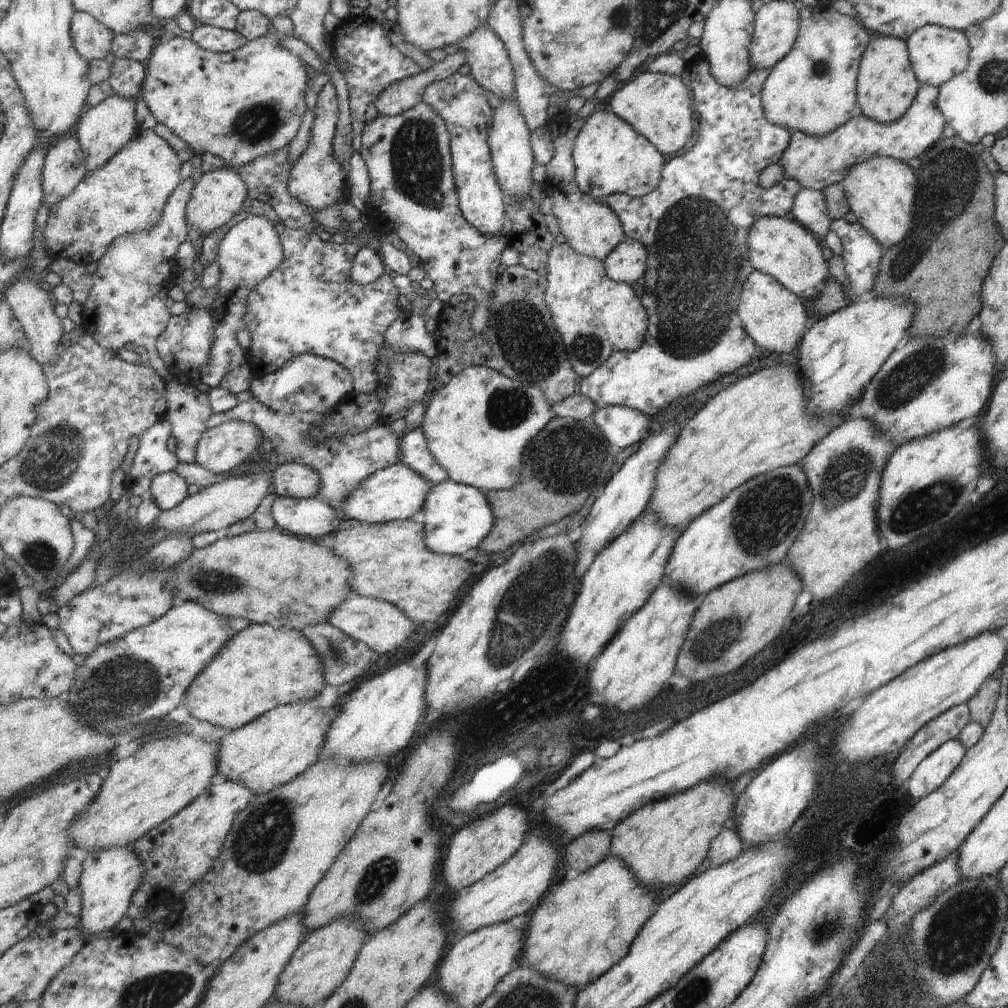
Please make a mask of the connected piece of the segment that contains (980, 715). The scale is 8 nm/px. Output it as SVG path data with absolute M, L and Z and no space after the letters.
M987 677L977 689L975 696L972 696L966 704L969 709L970 720L977 722L981 728L985 728L989 724L999 687L1000 682L997 678Z

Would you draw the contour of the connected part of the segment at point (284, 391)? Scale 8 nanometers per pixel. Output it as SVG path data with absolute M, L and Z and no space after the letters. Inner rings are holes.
M312 354L291 359L282 369L255 377L250 384L253 397L275 412L295 415L297 412L326 414L339 404L355 387L353 374L340 362Z

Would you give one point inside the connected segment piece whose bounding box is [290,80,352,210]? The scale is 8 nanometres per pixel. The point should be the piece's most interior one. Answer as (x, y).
(318, 180)

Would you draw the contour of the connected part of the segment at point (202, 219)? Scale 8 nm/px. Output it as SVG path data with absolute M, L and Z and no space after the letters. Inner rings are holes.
M227 167L206 172L200 176L193 190L187 210L188 223L197 228L200 234L208 235L227 226L227 223L243 210L247 198L249 198L247 181L235 169Z

